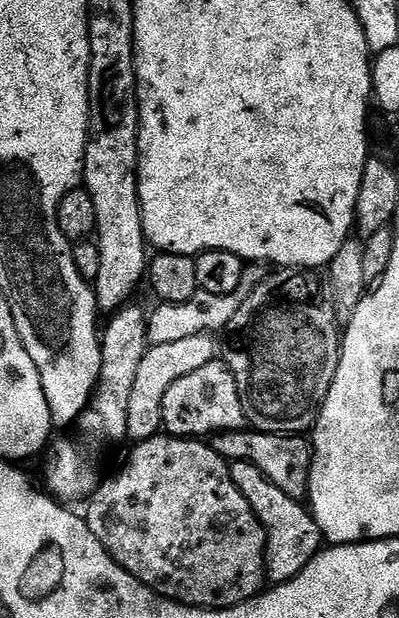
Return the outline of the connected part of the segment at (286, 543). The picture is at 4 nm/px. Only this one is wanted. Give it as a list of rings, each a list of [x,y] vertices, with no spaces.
[[[233,462],[229,465],[228,471],[238,488],[238,492],[242,492],[242,496],[246,496],[250,508],[254,508],[254,512],[258,516],[258,520],[263,524],[268,537],[266,552],[264,553],[264,572],[267,581],[272,584],[279,584],[294,580],[302,572],[302,568],[306,568],[306,564],[310,564],[310,560],[314,560],[314,556],[319,554],[322,549],[320,529],[314,520],[311,509],[301,499],[286,496],[286,492],[282,492],[282,488],[278,488],[278,484],[270,481],[254,464]]]

